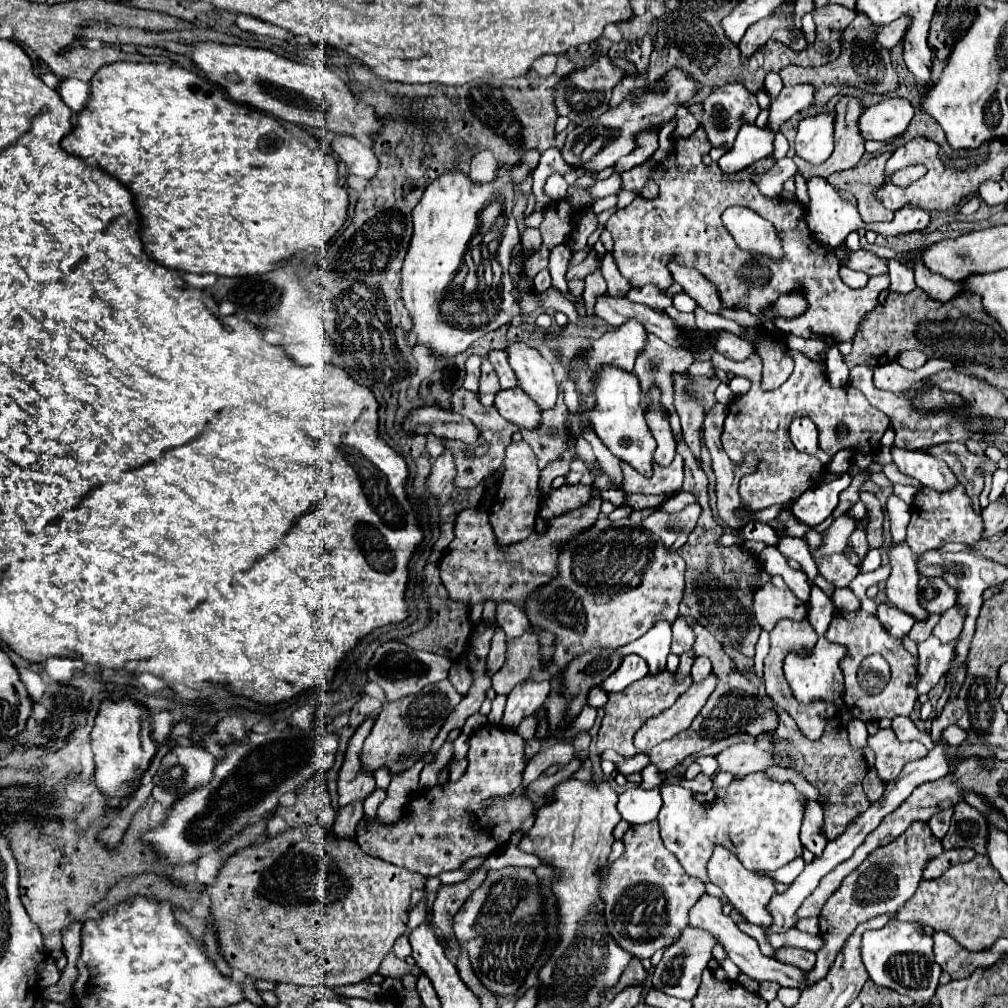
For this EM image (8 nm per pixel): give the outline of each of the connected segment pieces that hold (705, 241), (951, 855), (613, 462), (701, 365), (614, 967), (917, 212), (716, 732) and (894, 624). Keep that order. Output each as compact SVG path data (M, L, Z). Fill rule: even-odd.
M698 128L688 140L674 140L674 150L662 162L650 160L622 172L622 188L638 192L646 180L656 180L660 186L660 196L654 200L644 200L638 196L630 206L618 210L606 222L606 228L614 240L612 258L620 274L632 286L654 282L660 290L668 290L672 276L666 270L666 264L674 258L680 266L702 272L702 276L718 288L722 306L746 310L760 322L768 320L762 316L762 308L772 306L784 294L798 292L808 302L806 312L800 318L790 320L774 318L772 322L776 328L800 338L822 338L830 346L852 342L854 330L858 330L862 318L878 304L878 294L890 288L890 276L872 276L860 290L846 286L838 274L838 258L822 252L820 244L814 242L808 232L806 208L800 202L766 198L750 180L750 174L766 172L774 164L774 158L764 158L736 174L724 174L716 166L704 166L702 158L708 152L710 142L706 142L704 132ZM728 206L748 206L764 220L772 222L784 242L784 256L774 262L766 256L746 254L746 250L734 242L722 224L720 216Z
M944 850L940 856L930 860L930 864L922 872L922 878L924 880L934 880L934 878L942 876L950 866L954 866L958 862L968 862L974 856L976 856L974 850L950 850L950 852Z
M582 422L581 435L591 444L596 460L598 461L603 474L608 479L610 486L612 488L620 488L623 479L620 460L608 450L603 442L596 436L593 428L586 422Z
M694 362L690 368L688 368L688 372L692 374L692 376L714 376L714 366L710 364L710 362Z
M606 942L608 948L608 956L606 956L606 964L604 964L604 972L598 980L596 992L604 992L602 988L612 986L612 982L616 982L622 974L622 970L626 968L626 962L630 960L630 954L626 954L622 948L618 948L614 942Z
M900 208L894 212L890 222L868 224L868 230L874 230L882 236L900 236L910 232L920 232L930 226L930 212L920 208Z
M694 624L694 652L696 656L708 656L714 664L714 670L718 670L718 686L706 706L700 710L700 714L694 718L694 724L686 728L684 732L676 734L674 738L661 742L660 744L644 751L650 758L652 764L656 764L660 770L674 770L686 760L688 756L698 756L704 748L708 748L712 742L718 742L722 738L728 738L732 734L746 732L750 736L760 736L760 734L772 734L772 730L778 728L778 714L776 714L776 704L770 700L768 694L760 696L760 690L752 686L752 682L738 672L736 664L730 660L730 656L724 652L722 644L704 628Z
M888 604L878 606L878 620L888 630L888 634L898 640L902 640L914 626L914 618L910 618L910 614L902 614L900 610L894 610L894 606Z

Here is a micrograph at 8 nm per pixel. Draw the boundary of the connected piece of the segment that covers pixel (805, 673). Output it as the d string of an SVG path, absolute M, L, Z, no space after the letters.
M810 619L812 625L816 625L816 632L818 634L818 644L814 646L812 654L808 656L796 656L796 654L788 654L788 658L784 660L784 674L786 674L786 680L794 692L794 696L808 704L812 700L828 700L828 702L834 702L836 706L842 704L842 694L844 694L844 678L842 678L842 670L838 666L838 662L846 656L846 648L838 646L838 644L832 644L824 638L824 634L821 634L821 619Z

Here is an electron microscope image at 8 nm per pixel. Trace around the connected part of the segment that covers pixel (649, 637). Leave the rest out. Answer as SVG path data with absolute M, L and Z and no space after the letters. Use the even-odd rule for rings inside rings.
M658 620L642 638L626 646L618 647L616 651L624 656L631 653L642 656L650 666L650 674L658 674L658 670L666 668L666 656L670 654L670 642L672 642L672 622Z

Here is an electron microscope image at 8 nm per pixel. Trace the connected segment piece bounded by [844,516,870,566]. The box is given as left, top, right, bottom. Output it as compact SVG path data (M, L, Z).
M864 516L860 522L856 522L854 532L848 538L848 544L844 548L846 556L856 556L858 558L858 566L862 564L862 560L866 558L866 554L870 552L870 546L866 542L866 526L868 526L868 516Z

